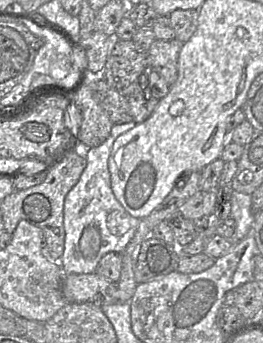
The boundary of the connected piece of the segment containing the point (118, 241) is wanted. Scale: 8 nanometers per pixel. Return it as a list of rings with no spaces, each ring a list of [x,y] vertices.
[[[134,121],[114,124],[103,144],[83,149],[86,168],[64,201],[65,249],[61,259],[64,274],[95,273],[104,255],[110,252],[122,254],[135,235],[141,219],[131,216],[116,199],[111,188],[109,157],[116,139],[136,125]]]

